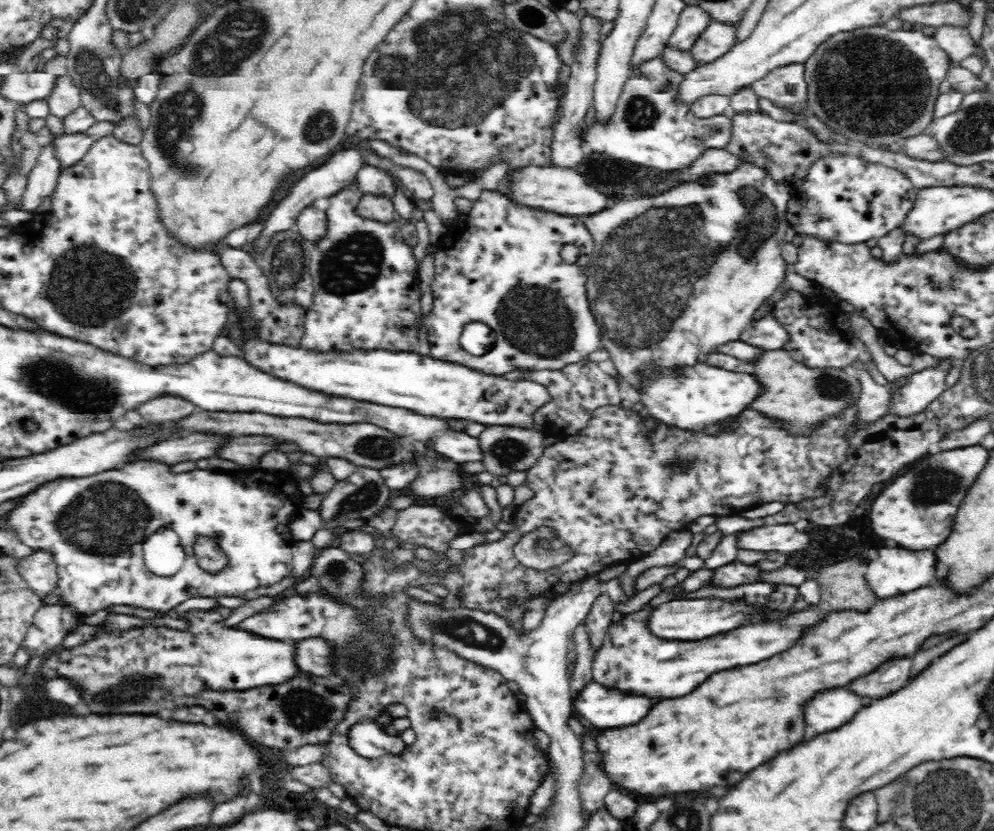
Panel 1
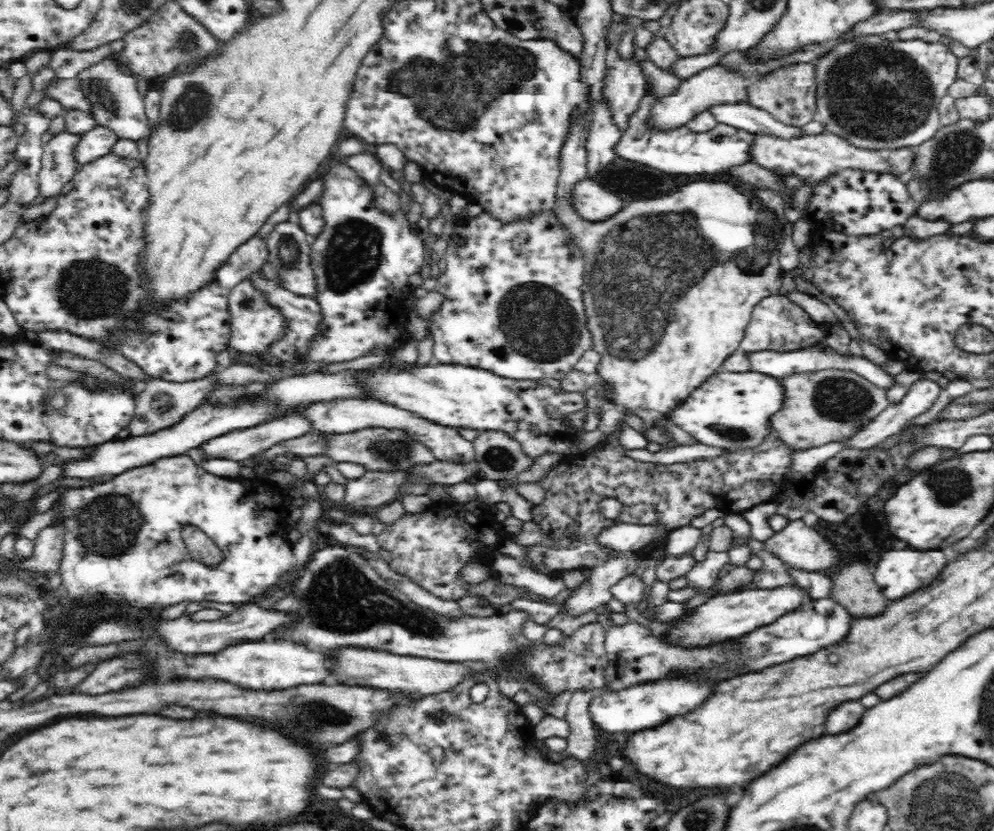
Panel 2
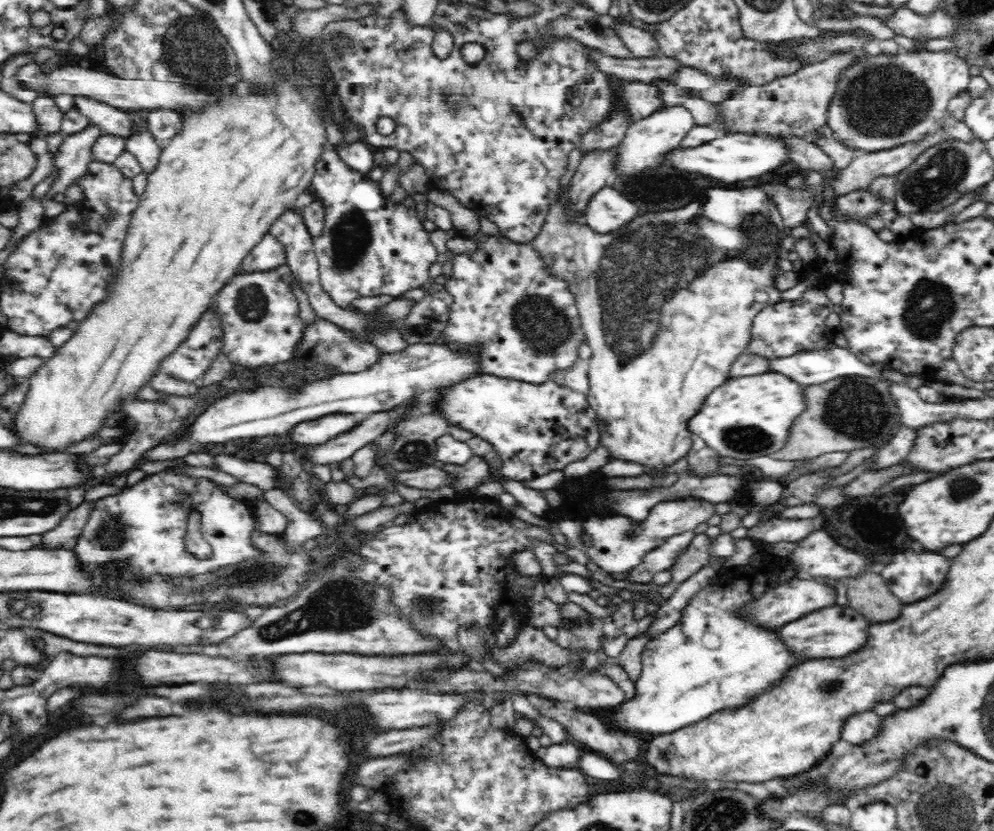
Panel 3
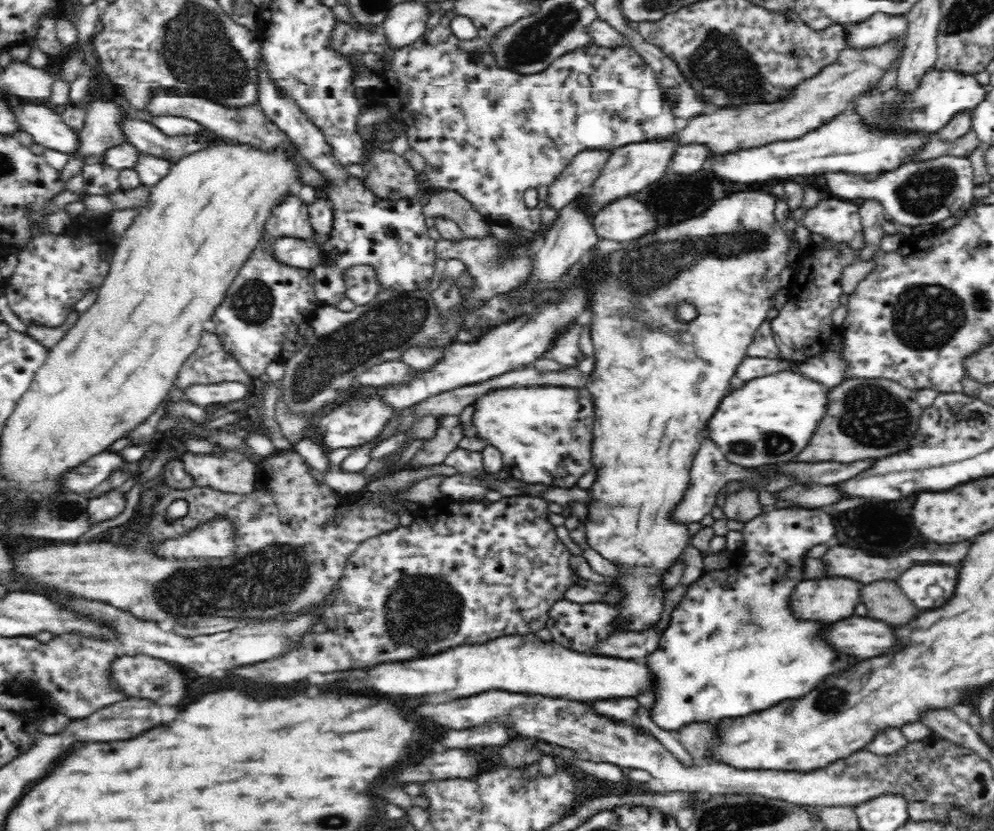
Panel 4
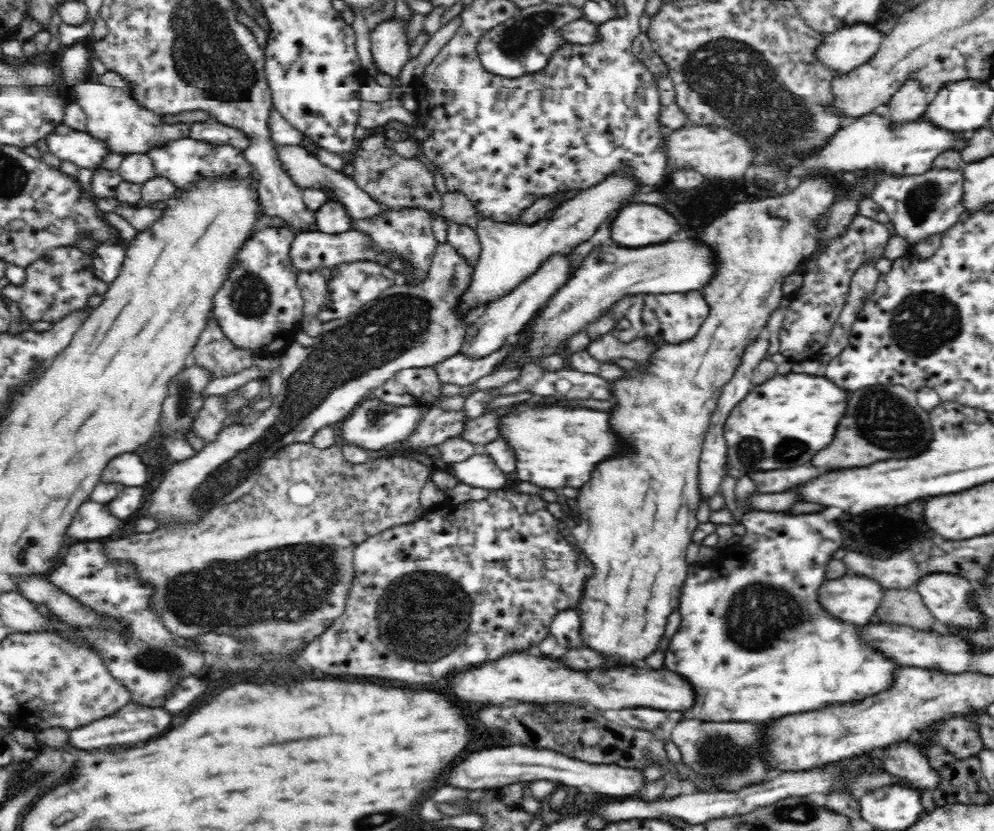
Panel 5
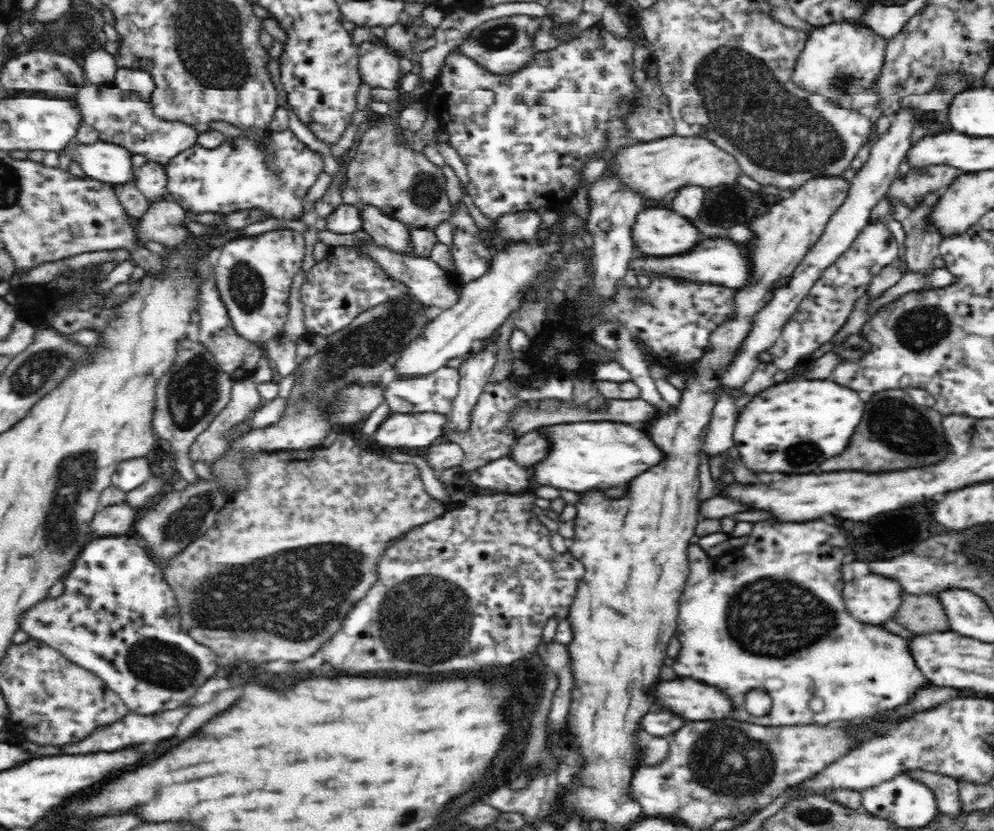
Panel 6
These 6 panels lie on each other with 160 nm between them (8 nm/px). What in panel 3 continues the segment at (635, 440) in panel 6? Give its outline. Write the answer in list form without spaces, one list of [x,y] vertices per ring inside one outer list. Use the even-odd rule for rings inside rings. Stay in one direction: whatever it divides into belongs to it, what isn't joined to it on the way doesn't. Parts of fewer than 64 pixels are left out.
[[[476,373],[462,377],[451,385],[438,387],[435,397],[435,413],[447,424],[469,430],[497,448],[505,464],[502,475],[521,482],[532,480],[551,471],[558,471],[568,464],[583,460],[595,450],[601,440],[600,424],[596,423],[596,411],[588,402],[587,395],[560,386],[553,381],[532,384],[511,378],[500,378],[493,374]]]

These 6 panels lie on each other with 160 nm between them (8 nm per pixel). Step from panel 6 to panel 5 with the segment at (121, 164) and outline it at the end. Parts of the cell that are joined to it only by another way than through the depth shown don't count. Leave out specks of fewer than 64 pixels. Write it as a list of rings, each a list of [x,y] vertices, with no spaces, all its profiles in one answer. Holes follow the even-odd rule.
[[[56,123],[44,137],[50,153],[63,161],[90,170],[100,168],[108,150],[100,139],[86,132],[70,128],[66,123]]]

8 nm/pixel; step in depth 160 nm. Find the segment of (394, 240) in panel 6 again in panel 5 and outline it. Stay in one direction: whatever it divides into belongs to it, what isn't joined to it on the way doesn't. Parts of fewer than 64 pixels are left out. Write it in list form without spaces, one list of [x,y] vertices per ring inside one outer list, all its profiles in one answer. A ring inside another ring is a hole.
[[[294,144],[275,145],[276,158],[284,172],[292,179],[299,189],[326,188],[334,194],[334,198],[344,205],[350,218],[373,217],[382,210],[382,205],[376,202],[367,192],[358,186],[349,172],[338,172],[326,166],[318,157],[311,155],[304,147]]]

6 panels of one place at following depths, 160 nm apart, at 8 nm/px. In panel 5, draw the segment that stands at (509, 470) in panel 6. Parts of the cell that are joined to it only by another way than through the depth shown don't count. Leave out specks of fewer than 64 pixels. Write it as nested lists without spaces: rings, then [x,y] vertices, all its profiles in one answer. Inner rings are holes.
[[[482,450],[470,456],[464,462],[451,464],[451,472],[454,472],[454,477],[460,483],[468,484],[478,488],[484,488],[489,491],[503,488],[504,485],[509,484],[512,476],[506,476],[502,473],[496,462]]]

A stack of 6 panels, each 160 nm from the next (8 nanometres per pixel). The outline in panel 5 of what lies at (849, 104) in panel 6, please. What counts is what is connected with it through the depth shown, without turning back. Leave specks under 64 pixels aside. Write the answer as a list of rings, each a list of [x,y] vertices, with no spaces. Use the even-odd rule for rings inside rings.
[[[872,23],[852,24],[826,35],[818,57],[832,67],[833,73],[845,73],[872,58],[885,36]]]

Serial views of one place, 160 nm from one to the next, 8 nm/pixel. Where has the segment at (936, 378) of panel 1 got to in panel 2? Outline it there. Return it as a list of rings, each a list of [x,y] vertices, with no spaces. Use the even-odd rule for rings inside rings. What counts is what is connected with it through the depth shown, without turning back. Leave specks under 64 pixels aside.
[[[923,375],[916,380],[900,402],[889,404],[877,414],[863,429],[849,438],[846,448],[866,450],[884,442],[892,434],[898,434],[916,416],[928,412],[938,400],[940,386]]]

